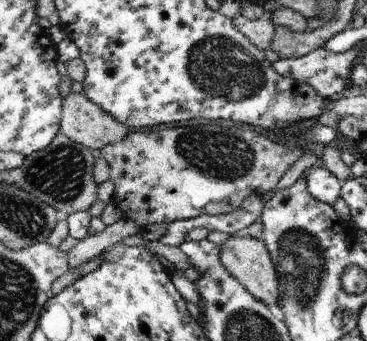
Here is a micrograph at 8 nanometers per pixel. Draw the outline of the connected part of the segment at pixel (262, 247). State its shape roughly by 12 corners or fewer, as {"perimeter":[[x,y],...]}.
{"perimeter":[[230,237],[219,259],[254,298],[275,310],[279,282],[259,238]]}

